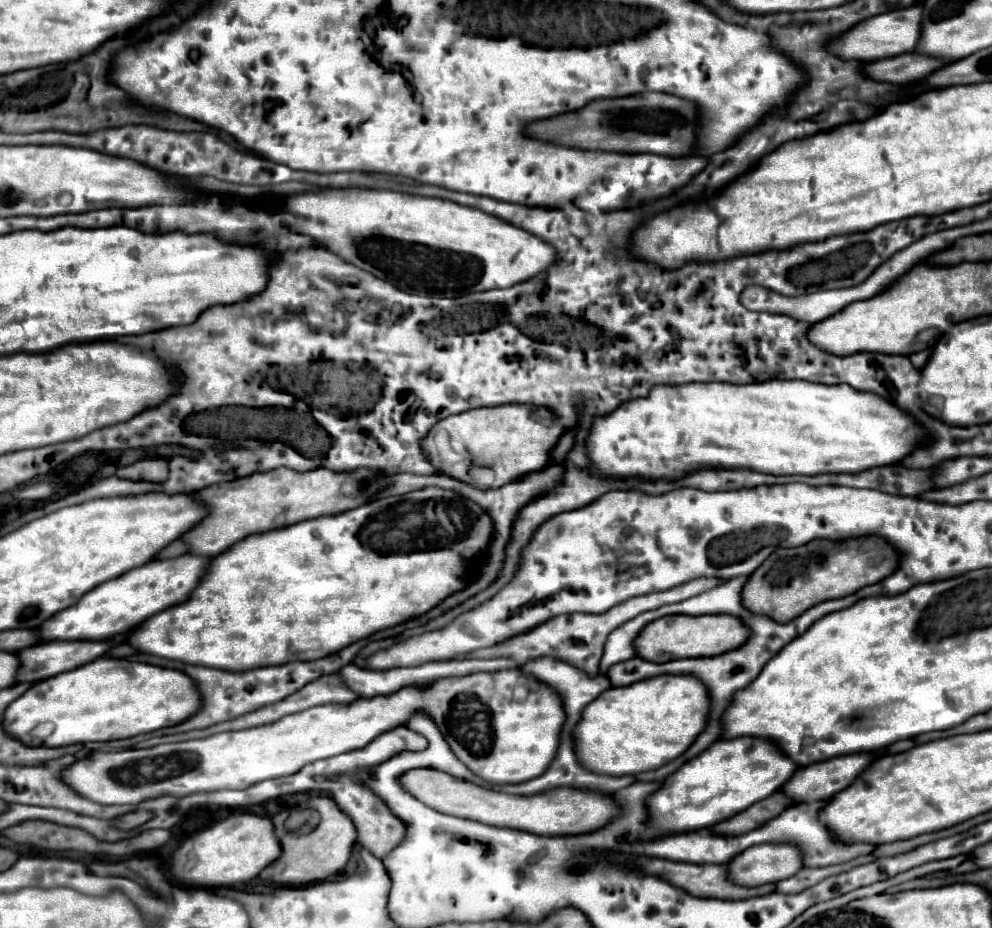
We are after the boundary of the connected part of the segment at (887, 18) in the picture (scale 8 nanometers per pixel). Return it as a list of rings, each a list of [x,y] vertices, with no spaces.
[[[910,6],[902,10],[892,10],[874,18],[868,18],[854,26],[850,32],[842,34],[838,40],[832,42],[830,50],[846,60],[862,60],[862,62],[874,62],[882,58],[894,58],[906,52],[914,52],[914,46],[918,46],[918,34],[922,34],[922,6]]]

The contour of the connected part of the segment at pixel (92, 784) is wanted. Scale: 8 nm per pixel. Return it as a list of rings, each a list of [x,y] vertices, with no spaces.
[[[512,668],[500,672],[476,672],[468,676],[440,678],[428,686],[406,686],[388,696],[374,698],[358,698],[354,704],[324,704],[314,706],[298,714],[284,716],[282,720],[258,728],[238,730],[238,732],[222,732],[202,740],[178,742],[178,744],[160,744],[148,750],[122,750],[122,752],[92,752],[82,760],[70,764],[62,774],[62,782],[80,794],[86,800],[98,804],[140,804],[142,800],[172,794],[172,796],[188,796],[194,792],[210,792],[210,790],[244,790],[252,784],[258,784],[268,778],[288,776],[298,772],[302,766],[332,758],[356,748],[364,748],[376,736],[394,730],[406,724],[416,712],[426,714],[432,722],[436,722],[444,740],[450,744],[452,752],[458,756],[468,770],[478,774],[482,780],[490,784],[518,784],[532,778],[542,776],[548,770],[550,762],[556,756],[560,744],[560,732],[566,722],[566,710],[562,698],[548,684],[540,682],[532,674]]]

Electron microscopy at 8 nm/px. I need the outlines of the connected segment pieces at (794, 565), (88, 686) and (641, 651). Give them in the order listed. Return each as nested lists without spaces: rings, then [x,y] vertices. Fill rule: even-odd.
[[[878,536],[848,540],[812,540],[798,548],[776,550],[748,580],[742,602],[748,610],[768,614],[776,622],[790,622],[818,602],[844,598],[860,588],[880,582],[898,568],[900,556],[894,546]]]
[[[98,658],[76,670],[62,672],[56,678],[36,682],[26,694],[8,706],[4,728],[24,744],[42,744],[50,748],[96,740],[108,742],[174,726],[190,718],[198,706],[202,706],[198,686],[180,670],[126,658]],[[42,722],[52,722],[56,730],[38,742],[30,732]]]
[[[730,614],[710,616],[664,616],[650,622],[636,638],[636,652],[640,658],[650,662],[668,662],[676,658],[698,658],[718,656],[740,648],[750,638],[748,626]],[[744,634],[744,636],[742,636]]]

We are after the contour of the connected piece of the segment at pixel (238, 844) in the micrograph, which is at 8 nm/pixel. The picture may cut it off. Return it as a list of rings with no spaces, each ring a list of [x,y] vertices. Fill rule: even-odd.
[[[236,812],[226,820],[192,834],[172,854],[172,876],[184,886],[226,888],[256,878],[282,854],[270,816]]]

